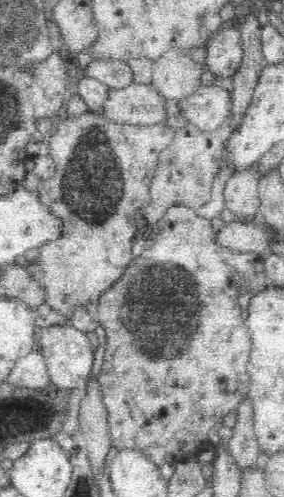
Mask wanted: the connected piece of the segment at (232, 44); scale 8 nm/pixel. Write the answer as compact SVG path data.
M220 28L212 35L205 49L209 71L216 76L230 78L232 73L236 71L240 57L242 57L239 30Z

